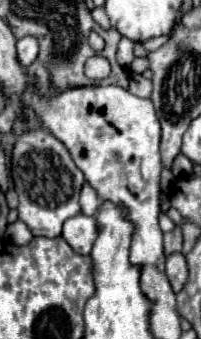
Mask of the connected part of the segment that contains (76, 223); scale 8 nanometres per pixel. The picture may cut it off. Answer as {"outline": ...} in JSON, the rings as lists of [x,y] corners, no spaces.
{"outline":[[[78,214],[64,222],[62,238],[72,246],[76,254],[88,254],[94,246],[94,236],[98,236],[98,224],[94,224],[92,216]]]}

